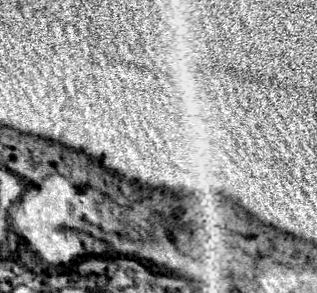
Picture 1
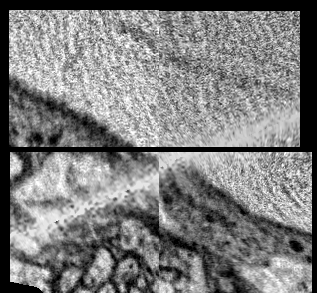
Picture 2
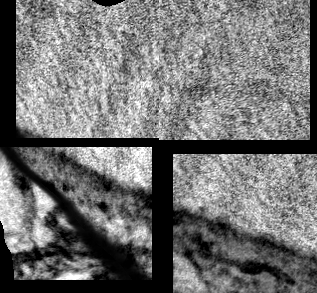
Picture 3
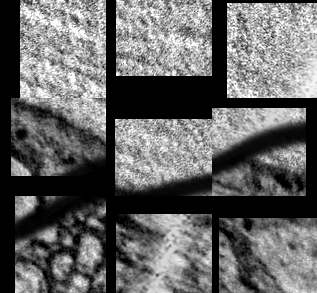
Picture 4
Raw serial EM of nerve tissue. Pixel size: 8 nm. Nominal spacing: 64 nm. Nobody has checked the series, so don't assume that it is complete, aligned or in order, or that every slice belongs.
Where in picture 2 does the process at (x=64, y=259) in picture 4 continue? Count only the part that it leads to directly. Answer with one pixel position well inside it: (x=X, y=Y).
(x=72, y=277)

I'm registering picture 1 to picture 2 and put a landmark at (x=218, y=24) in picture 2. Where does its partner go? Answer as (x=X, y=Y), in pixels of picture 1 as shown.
(x=233, y=24)

